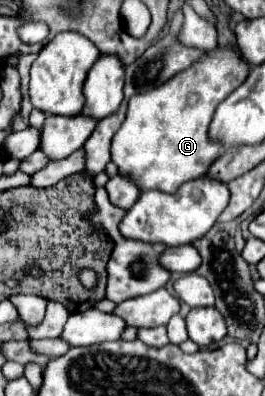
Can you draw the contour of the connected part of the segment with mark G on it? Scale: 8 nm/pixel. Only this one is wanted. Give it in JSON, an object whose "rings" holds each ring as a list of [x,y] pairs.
{"rings":[[[217,46],[155,90],[135,94],[129,100],[125,122],[111,144],[111,160],[119,166],[119,172],[129,174],[141,190],[161,190],[167,194],[175,194],[181,184],[205,176],[211,160],[223,152],[221,144],[207,134],[213,112],[245,82],[249,70],[239,50]]]}

